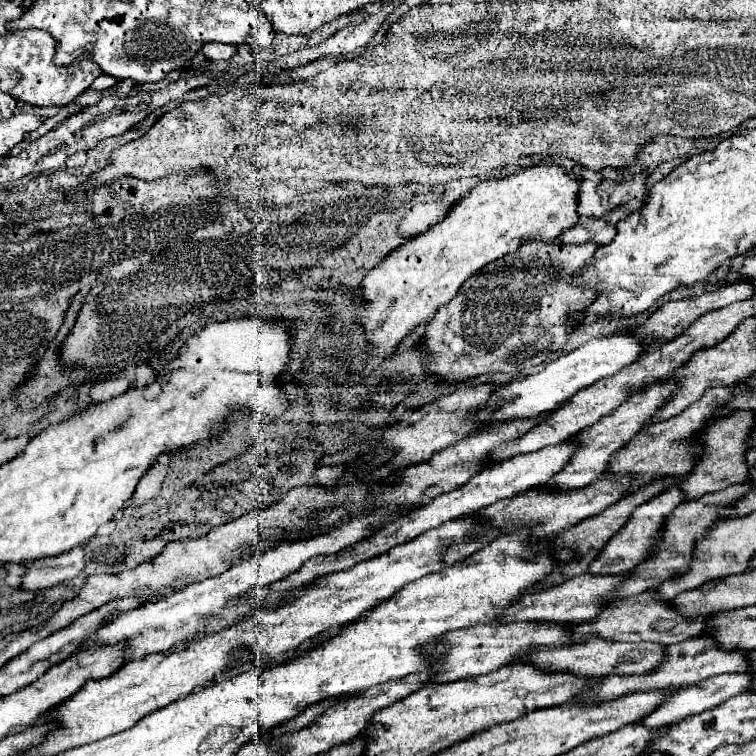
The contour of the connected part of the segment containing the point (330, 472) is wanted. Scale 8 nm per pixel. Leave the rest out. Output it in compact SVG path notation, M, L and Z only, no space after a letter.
M343 465L337 467L319 467L317 469L317 483L325 487L333 487L339 483L339 475L343 473Z

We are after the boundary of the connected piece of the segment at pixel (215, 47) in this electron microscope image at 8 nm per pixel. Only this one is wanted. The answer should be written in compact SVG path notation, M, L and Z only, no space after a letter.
M207 43L203 45L201 53L207 57L207 59L229 59L233 53L235 53L235 45L223 45L223 43Z

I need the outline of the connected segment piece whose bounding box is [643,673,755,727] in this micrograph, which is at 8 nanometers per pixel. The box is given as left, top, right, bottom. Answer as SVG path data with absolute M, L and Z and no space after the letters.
M723 673L723 675L711 677L709 681L695 683L691 687L687 687L687 689L681 689L677 695L671 695L671 699L667 699L665 703L661 703L655 709L655 713L651 713L651 715L647 715L643 719L643 725L647 725L647 727L659 727L659 725L665 725L665 723L681 721L683 717L689 717L689 715L695 715L695 713L703 713L703 711L707 711L711 707L717 707L719 703L727 701L729 697L747 691L753 685L753 679L755 679L755 675L751 675L751 673Z

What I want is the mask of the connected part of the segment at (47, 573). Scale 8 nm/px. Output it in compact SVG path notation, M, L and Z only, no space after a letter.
M75 547L63 557L49 557L43 561L33 561L27 565L27 573L23 577L25 589L45 589L61 585L73 577L77 577L85 567L85 549Z

